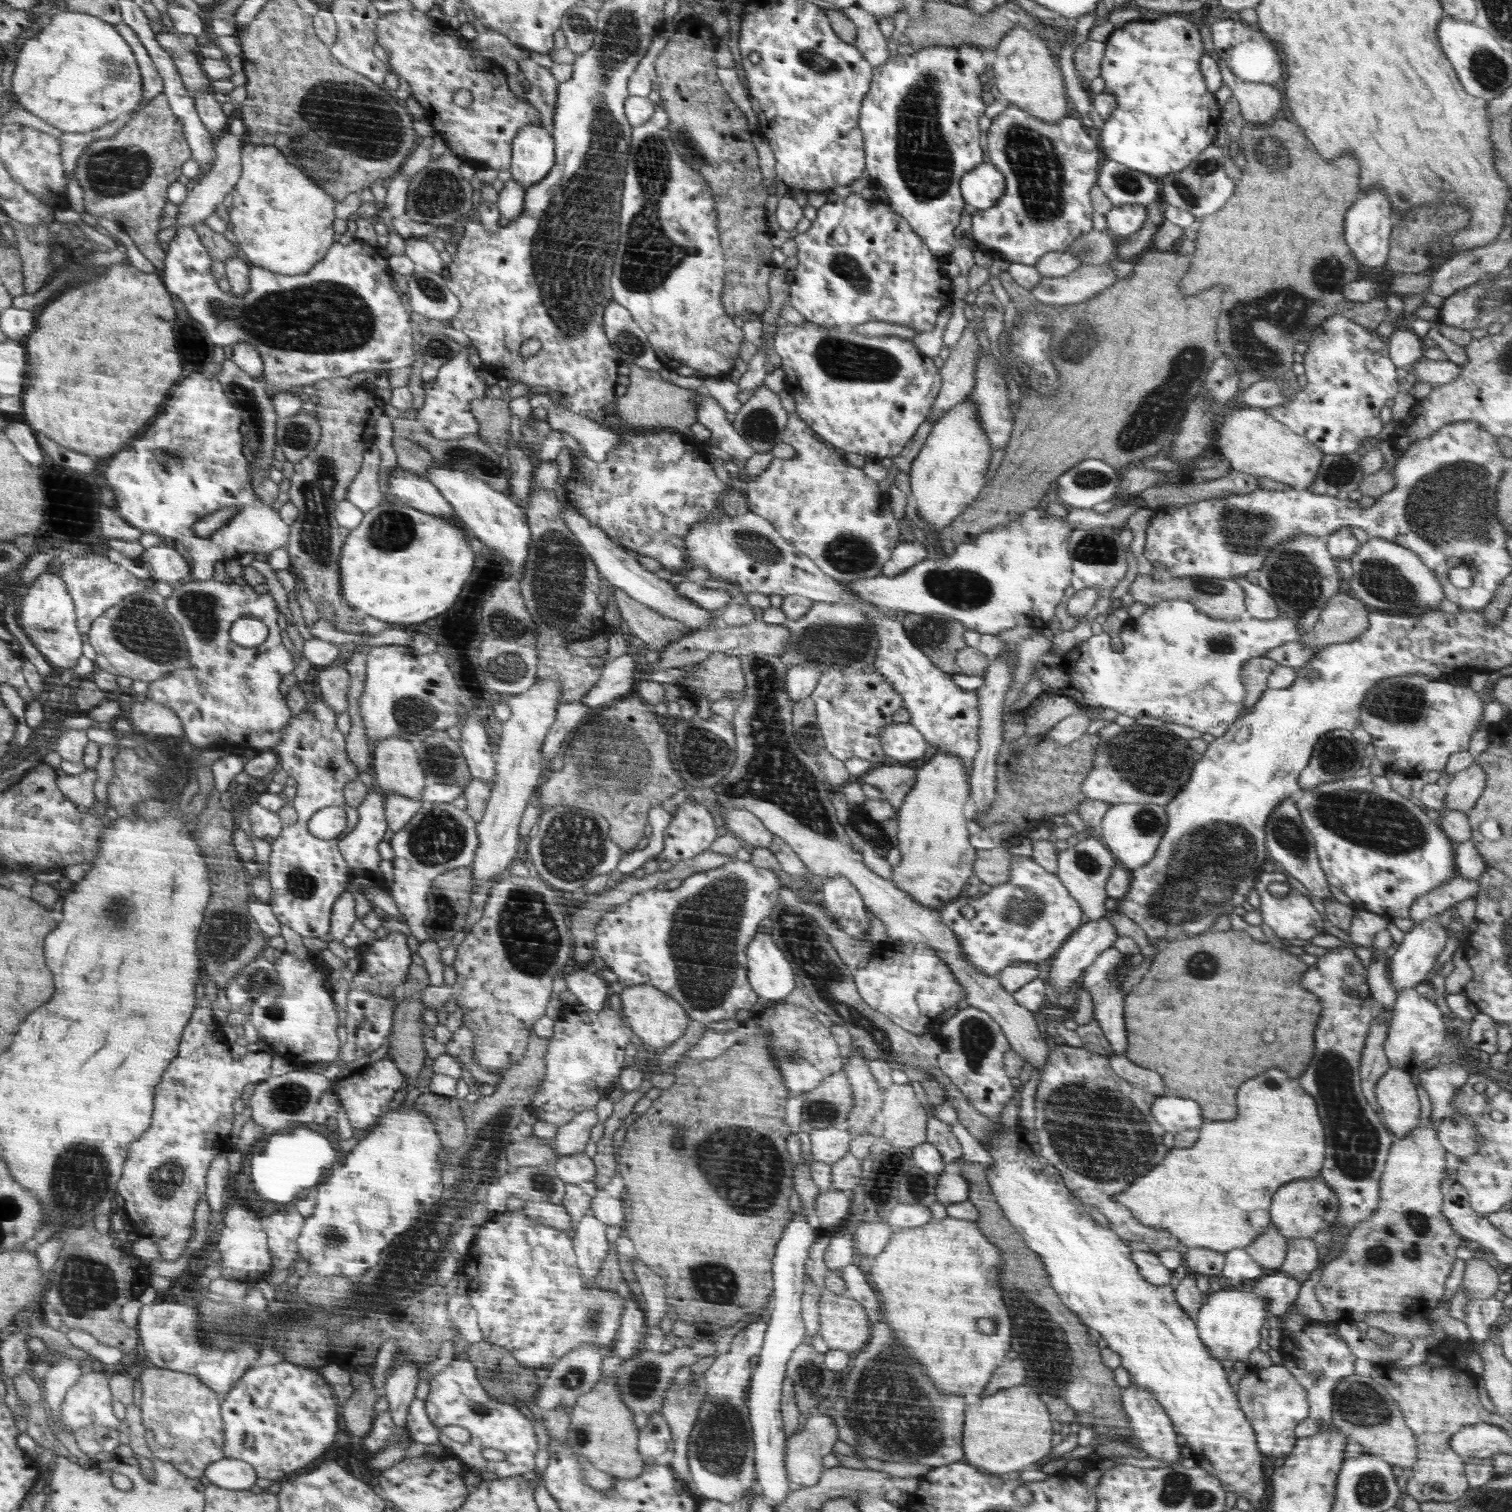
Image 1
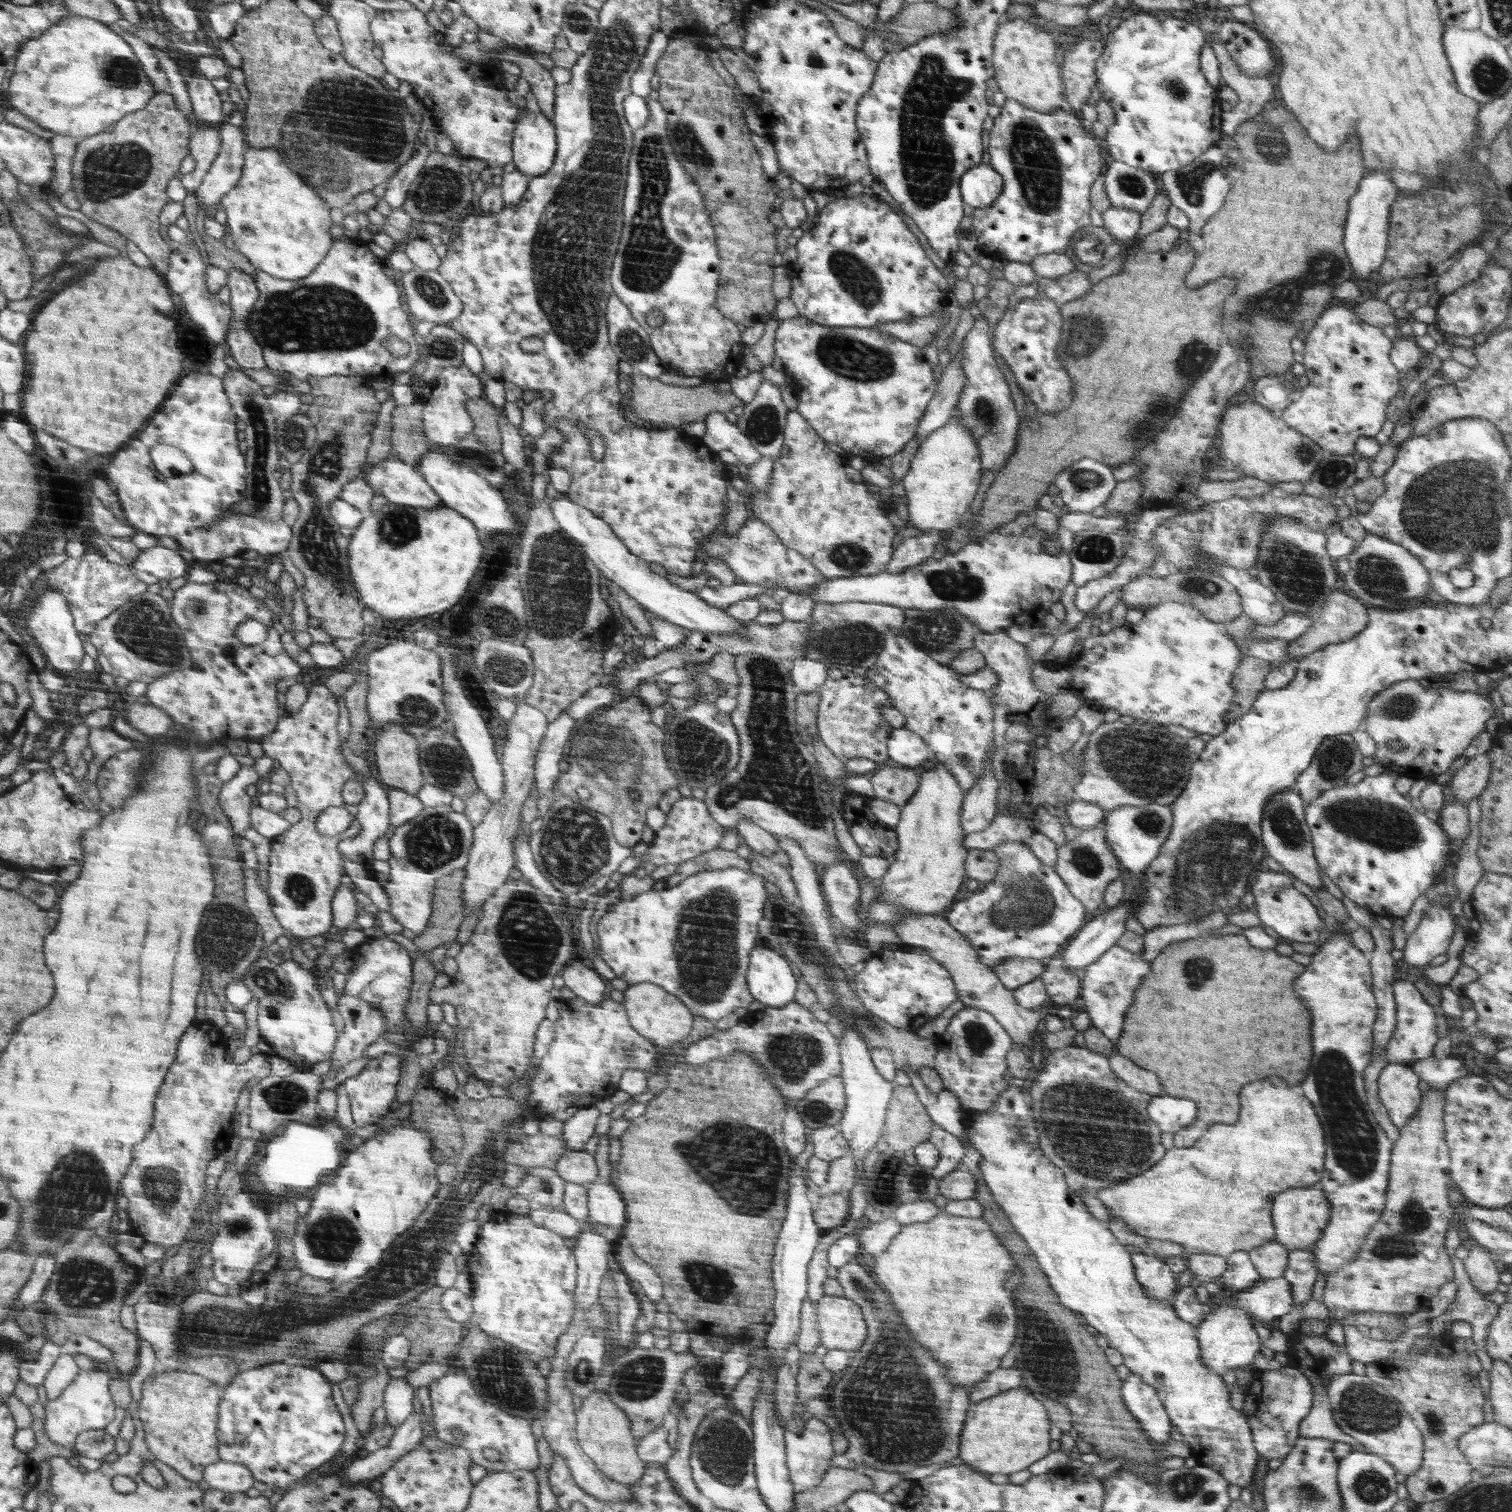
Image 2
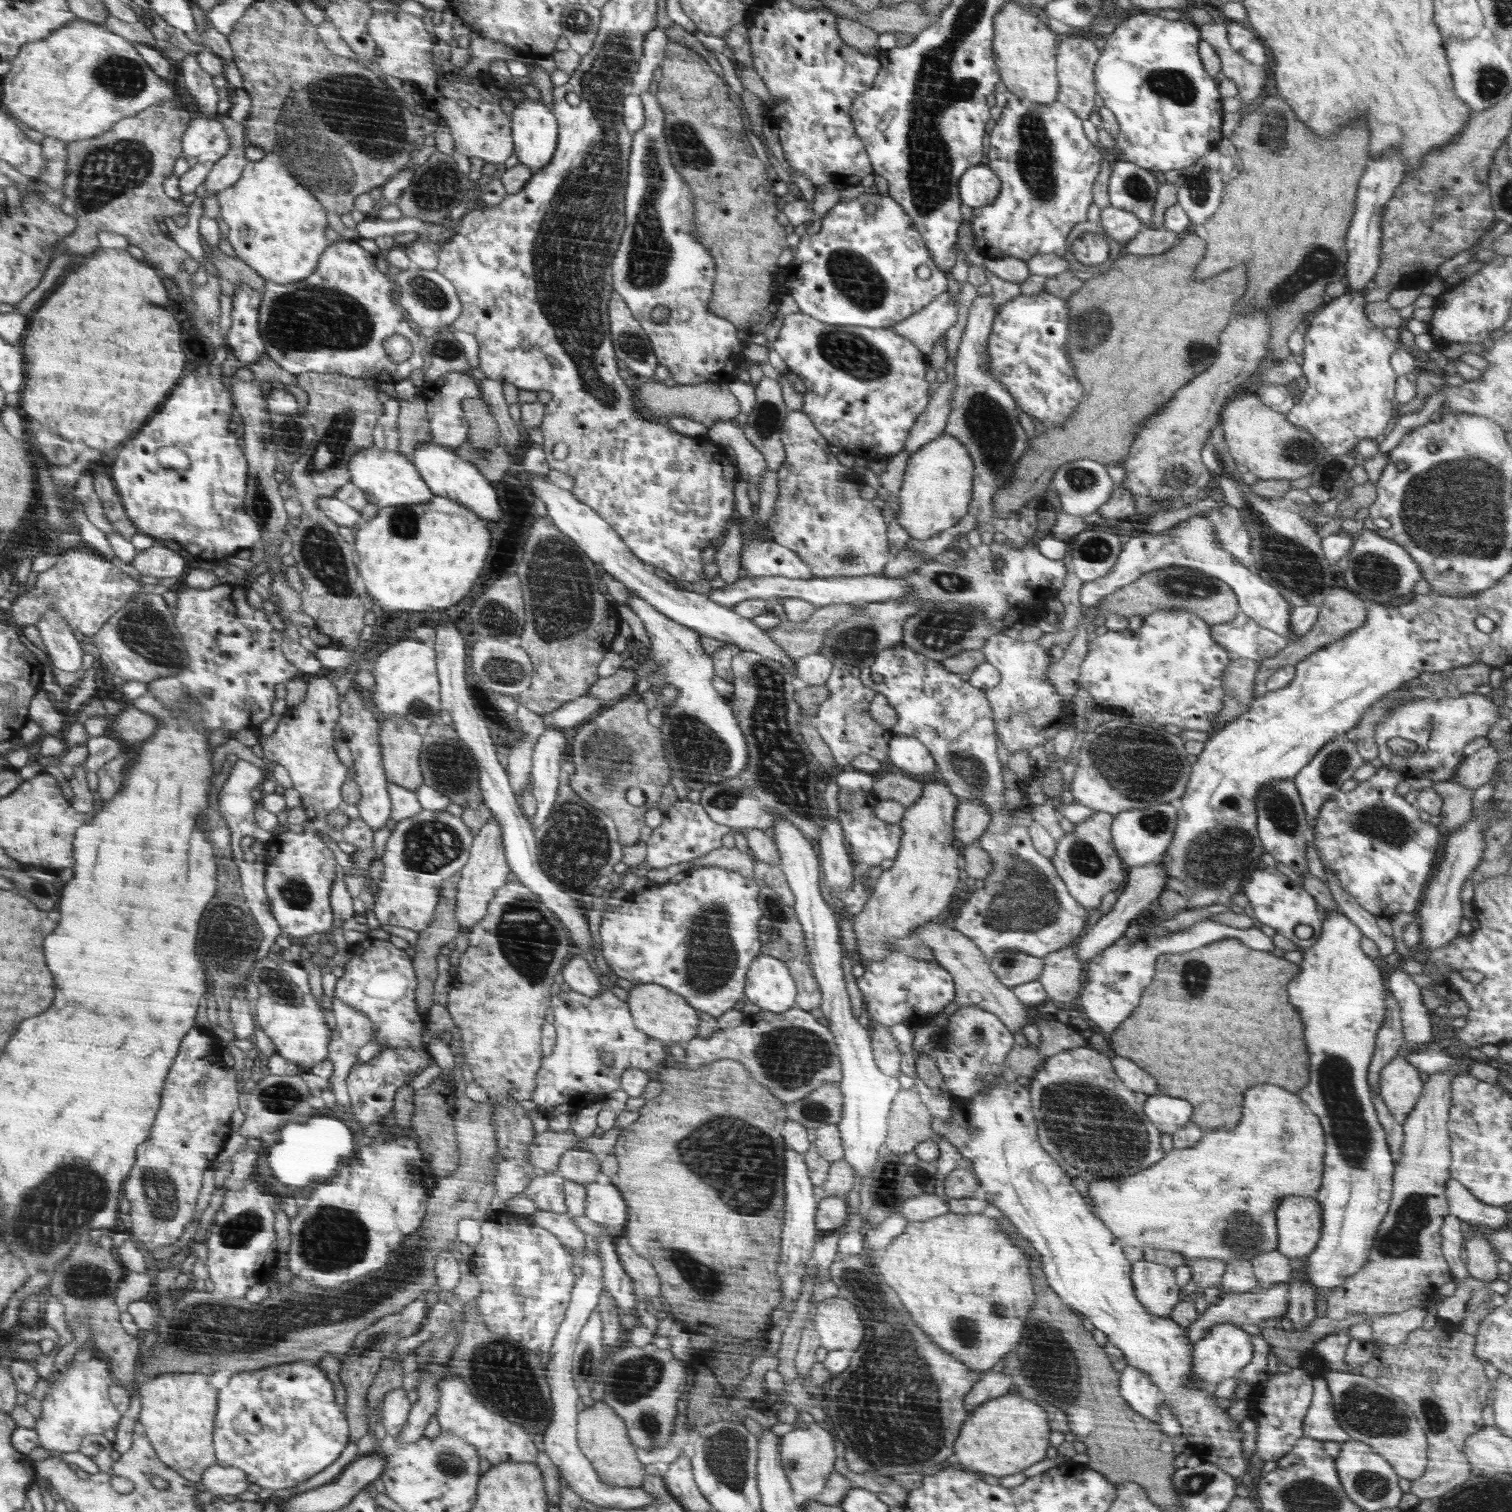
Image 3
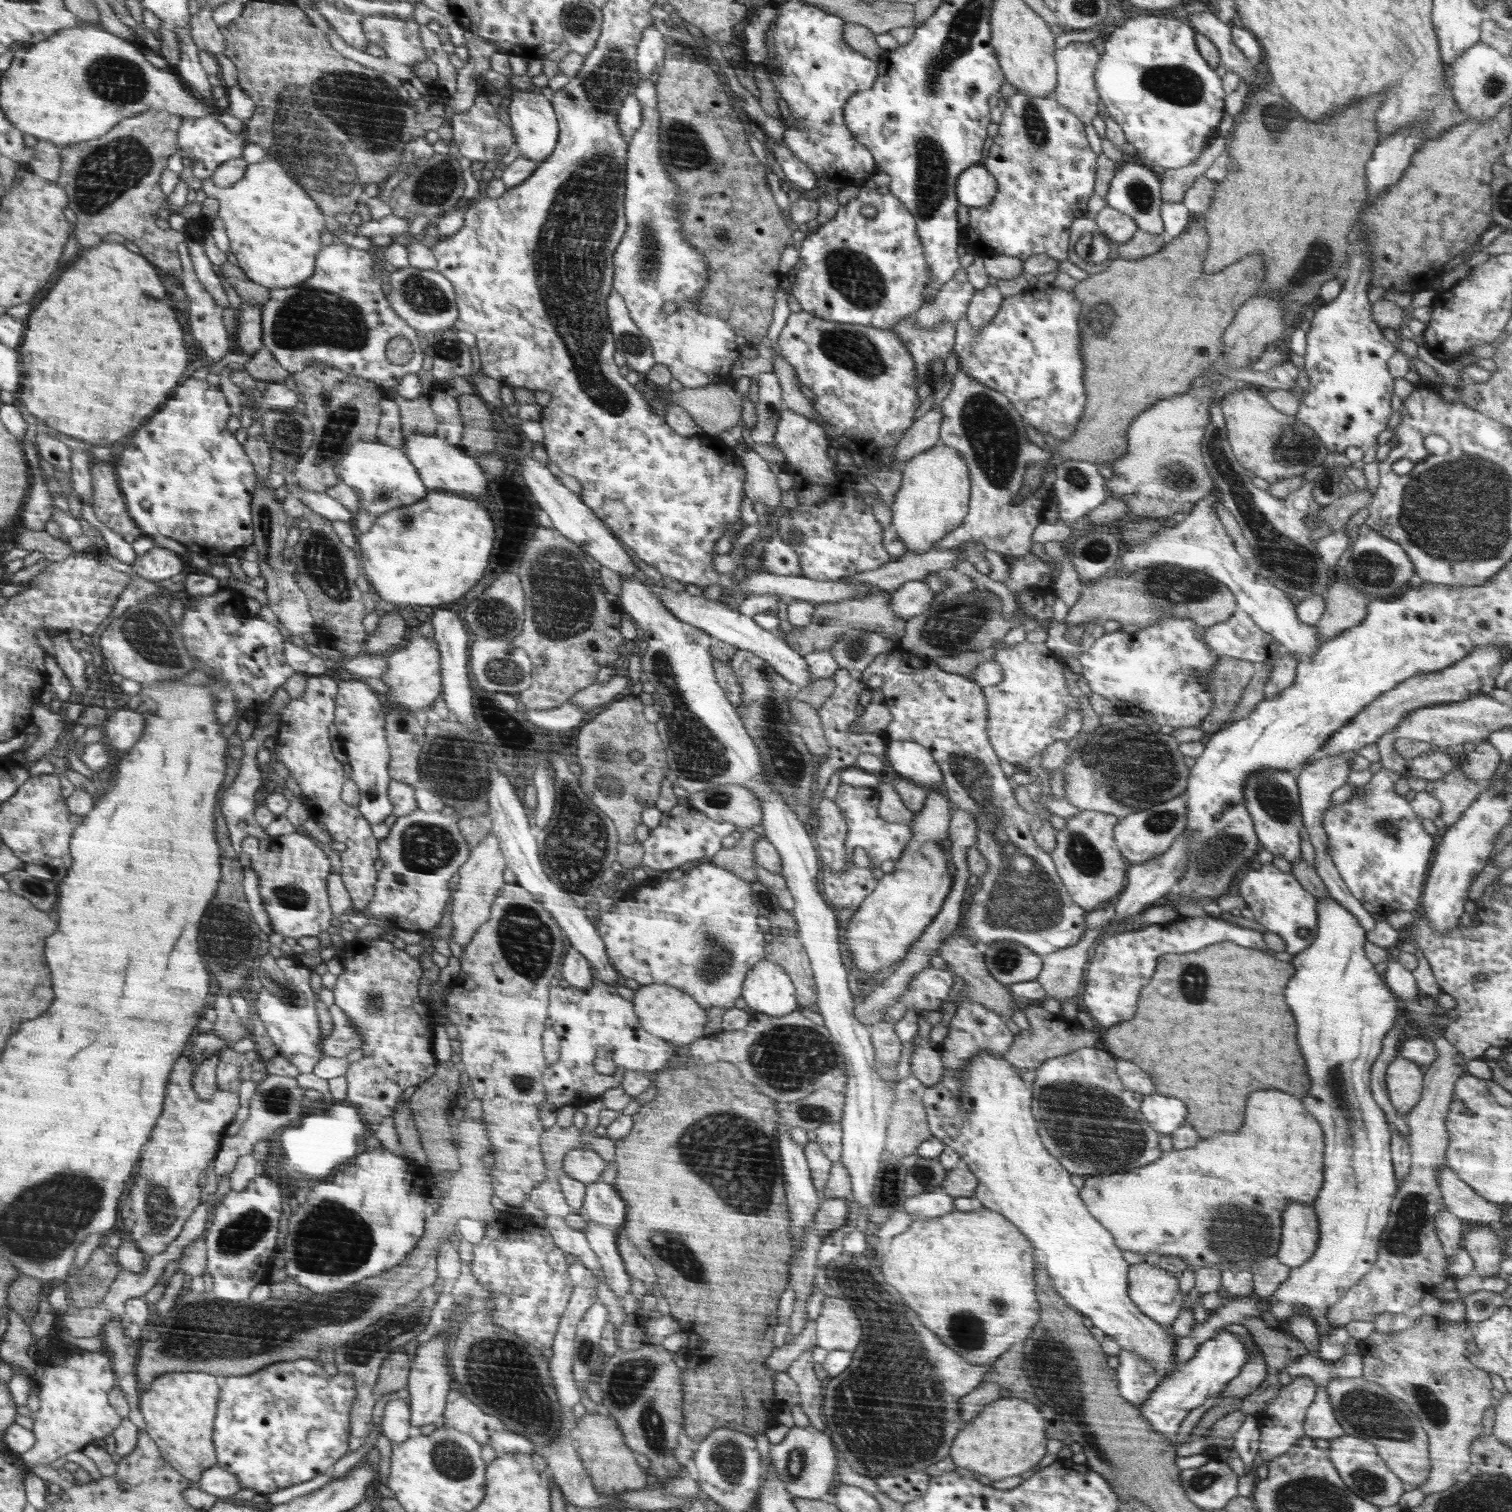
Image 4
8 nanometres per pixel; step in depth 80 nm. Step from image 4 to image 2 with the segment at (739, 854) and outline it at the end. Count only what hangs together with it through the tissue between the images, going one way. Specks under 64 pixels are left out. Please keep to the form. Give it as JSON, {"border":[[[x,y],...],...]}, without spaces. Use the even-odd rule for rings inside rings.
{"border":[[[717,847],[703,852],[696,858],[678,864],[680,867],[678,867],[676,874],[686,878],[705,870],[718,870],[732,866],[749,870],[749,861],[750,859],[740,857],[735,851],[727,851]]]}

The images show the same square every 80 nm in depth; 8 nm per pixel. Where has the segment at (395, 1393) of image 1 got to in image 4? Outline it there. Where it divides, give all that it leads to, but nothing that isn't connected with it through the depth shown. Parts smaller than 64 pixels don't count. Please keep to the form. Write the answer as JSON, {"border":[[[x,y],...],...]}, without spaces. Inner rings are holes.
{"border":[[[392,1399],[383,1411],[381,1428],[393,1444],[402,1444],[413,1434],[411,1428],[411,1407],[406,1400]]]}

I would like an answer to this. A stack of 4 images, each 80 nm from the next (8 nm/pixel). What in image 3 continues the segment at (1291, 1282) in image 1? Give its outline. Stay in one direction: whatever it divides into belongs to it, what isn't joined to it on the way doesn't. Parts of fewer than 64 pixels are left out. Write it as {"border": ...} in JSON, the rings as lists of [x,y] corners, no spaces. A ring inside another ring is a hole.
{"border":[[[1278,1283],[1272,1285],[1268,1289],[1255,1289],[1246,1293],[1225,1293],[1221,1294],[1220,1298],[1203,1312],[1192,1324],[1190,1324],[1189,1342],[1196,1344],[1204,1338],[1204,1335],[1209,1331],[1209,1328],[1220,1324],[1221,1322],[1233,1322],[1234,1324],[1242,1325],[1245,1322],[1248,1324],[1258,1325],[1261,1321],[1267,1318],[1276,1318],[1276,1316],[1284,1316],[1289,1303],[1289,1283]]]}

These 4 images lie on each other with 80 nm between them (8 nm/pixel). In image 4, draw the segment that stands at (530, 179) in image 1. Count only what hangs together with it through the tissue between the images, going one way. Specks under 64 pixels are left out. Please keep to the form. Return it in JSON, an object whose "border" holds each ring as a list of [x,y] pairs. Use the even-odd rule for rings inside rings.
{"border":[[[516,90],[510,100],[511,102],[507,104],[508,114],[510,115],[512,128],[515,130],[516,146],[518,146],[522,156],[540,164],[558,146],[559,124],[549,95],[547,93],[536,95]]]}

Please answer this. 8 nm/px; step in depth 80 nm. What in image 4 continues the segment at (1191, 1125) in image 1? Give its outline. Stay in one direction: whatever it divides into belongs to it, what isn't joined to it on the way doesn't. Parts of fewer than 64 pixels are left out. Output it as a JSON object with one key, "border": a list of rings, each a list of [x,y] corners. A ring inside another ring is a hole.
{"border":[[[1162,1094],[1144,1096],[1142,1113],[1151,1127],[1163,1135],[1171,1135],[1186,1118],[1184,1102]]]}

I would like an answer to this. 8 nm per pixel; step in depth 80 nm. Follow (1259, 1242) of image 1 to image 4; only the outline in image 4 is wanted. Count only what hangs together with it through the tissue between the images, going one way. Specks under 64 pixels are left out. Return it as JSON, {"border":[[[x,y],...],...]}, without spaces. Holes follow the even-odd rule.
{"border":[[[1271,1257],[1251,1267],[1253,1274],[1253,1295],[1268,1298],[1278,1290],[1278,1286],[1288,1280],[1290,1266],[1280,1265],[1277,1257]]]}

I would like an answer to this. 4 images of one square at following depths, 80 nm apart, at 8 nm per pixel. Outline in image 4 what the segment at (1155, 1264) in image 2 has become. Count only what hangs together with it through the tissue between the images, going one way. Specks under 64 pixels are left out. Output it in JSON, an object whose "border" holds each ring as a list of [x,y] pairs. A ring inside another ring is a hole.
{"border":[[[1146,1262],[1130,1266],[1130,1298],[1140,1312],[1167,1330],[1171,1330],[1180,1311],[1188,1304],[1176,1276]]]}

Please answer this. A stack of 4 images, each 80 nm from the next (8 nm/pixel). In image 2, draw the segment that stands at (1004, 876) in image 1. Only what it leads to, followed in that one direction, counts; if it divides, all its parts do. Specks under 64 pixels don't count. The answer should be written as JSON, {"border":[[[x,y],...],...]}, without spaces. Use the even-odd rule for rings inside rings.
{"border":[[[969,849],[966,858],[967,874],[973,886],[981,886],[992,882],[998,874],[1000,859],[992,850]]]}

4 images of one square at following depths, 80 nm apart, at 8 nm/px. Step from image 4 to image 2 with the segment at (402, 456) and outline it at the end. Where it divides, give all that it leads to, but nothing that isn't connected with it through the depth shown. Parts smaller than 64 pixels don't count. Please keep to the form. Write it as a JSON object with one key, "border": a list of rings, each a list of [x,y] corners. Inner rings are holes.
{"border":[[[396,456],[371,464],[371,467],[368,467],[365,472],[365,481],[375,490],[376,495],[382,494],[388,502],[393,504],[407,505],[412,508],[432,508],[444,505],[439,493],[424,480],[418,467],[409,465]]]}

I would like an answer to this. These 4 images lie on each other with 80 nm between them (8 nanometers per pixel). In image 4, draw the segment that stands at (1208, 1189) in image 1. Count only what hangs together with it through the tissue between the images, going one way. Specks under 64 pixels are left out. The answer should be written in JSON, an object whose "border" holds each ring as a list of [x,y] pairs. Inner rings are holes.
{"border":[[[1262,1090],[1250,1094],[1244,1126],[1236,1134],[1206,1138],[1192,1148],[1164,1151],[1156,1164],[1127,1173],[1085,1178],[1080,1189],[1083,1203],[1112,1234],[1116,1246],[1144,1256],[1178,1256],[1192,1269],[1217,1266],[1223,1270],[1236,1266],[1251,1271],[1252,1264],[1277,1257],[1282,1213],[1287,1204],[1296,1201],[1312,1205],[1324,1182],[1325,1138],[1320,1123],[1304,1108],[1301,1099],[1280,1090]]]}

